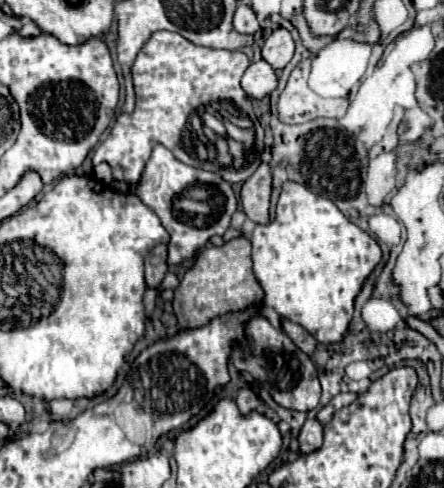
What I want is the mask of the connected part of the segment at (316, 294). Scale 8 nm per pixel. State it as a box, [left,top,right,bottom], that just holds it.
[246,181,382,345]

